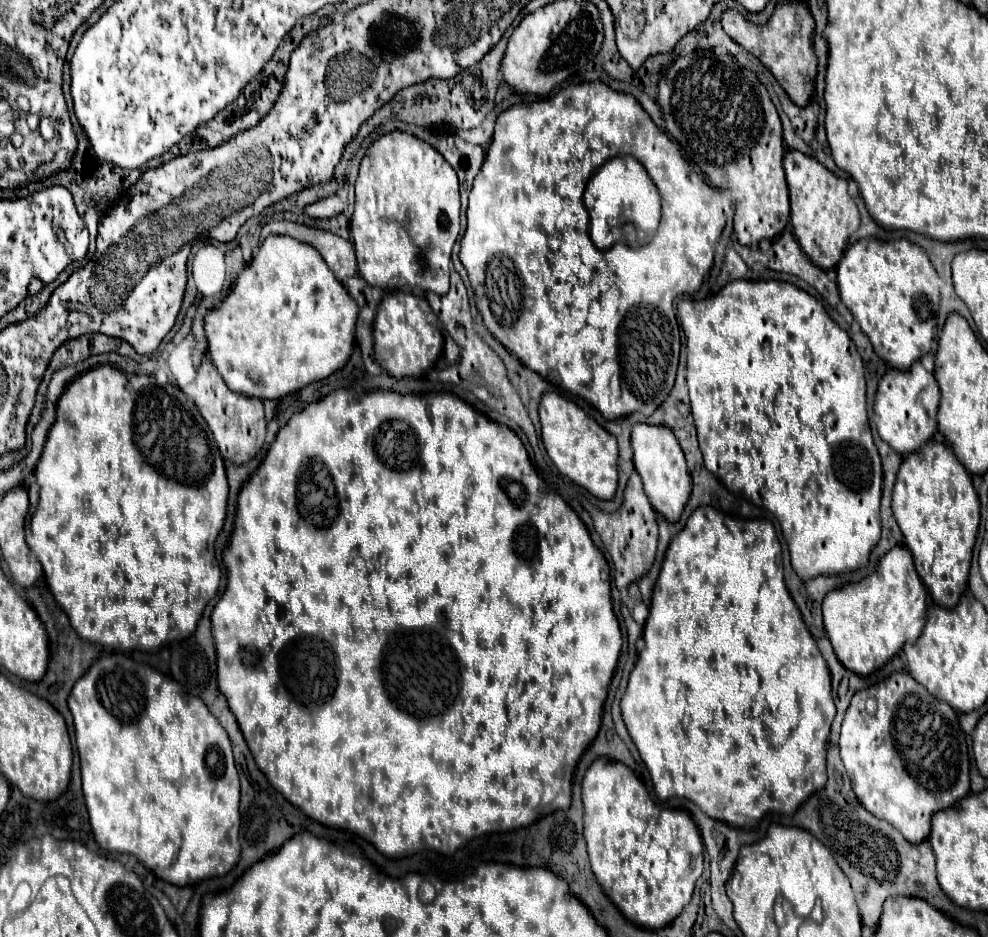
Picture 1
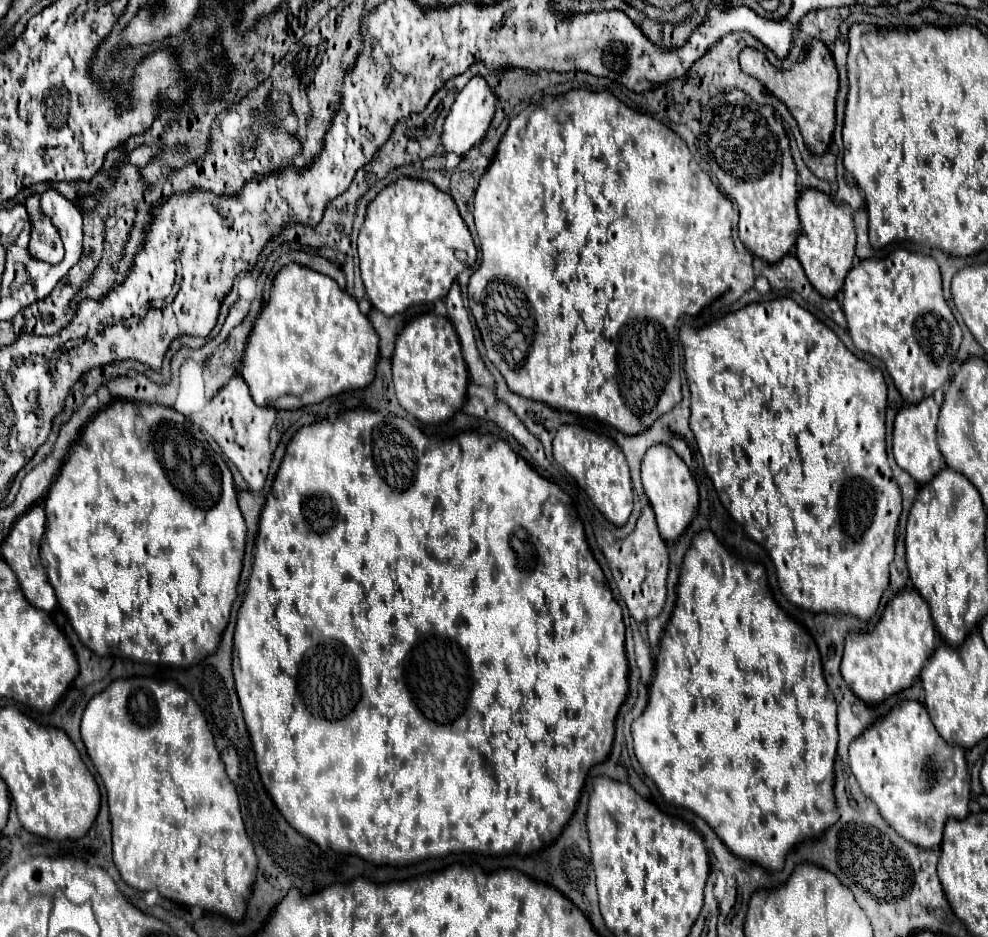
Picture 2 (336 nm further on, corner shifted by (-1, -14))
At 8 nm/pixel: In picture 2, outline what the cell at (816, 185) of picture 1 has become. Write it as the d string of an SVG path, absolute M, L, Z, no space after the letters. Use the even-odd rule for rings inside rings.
M803 190L797 200L797 210L801 218L801 236L795 244L797 258L813 288L825 298L835 298L843 288L843 280L851 270L855 258L853 210L849 204L837 204L827 194L817 190Z

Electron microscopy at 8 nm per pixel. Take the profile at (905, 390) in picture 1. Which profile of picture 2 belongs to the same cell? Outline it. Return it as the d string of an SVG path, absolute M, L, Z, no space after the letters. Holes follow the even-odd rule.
M933 396L923 398L919 404L901 408L895 418L895 430L893 430L895 462L919 484L929 482L937 474L937 470L941 470L941 464L943 464L941 452L937 448L937 430L935 430L937 418L939 418L939 406L935 404Z

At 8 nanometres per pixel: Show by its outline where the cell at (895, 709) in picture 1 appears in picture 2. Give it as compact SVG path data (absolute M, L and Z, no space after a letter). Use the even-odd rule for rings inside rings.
M905 700L869 726L849 748L849 766L887 824L915 846L939 846L945 822L969 814L971 784L963 748L945 742L937 734L921 702Z

